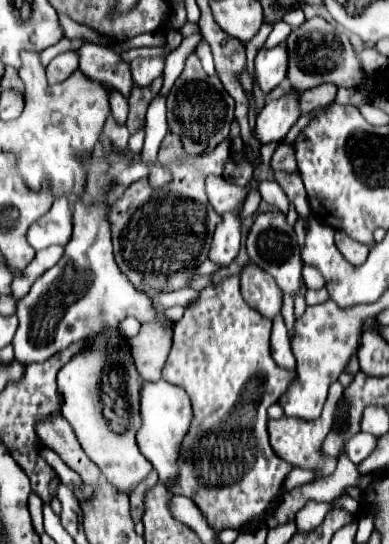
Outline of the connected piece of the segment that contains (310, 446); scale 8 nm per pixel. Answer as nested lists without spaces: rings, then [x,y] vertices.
[[[334,382],[330,386],[328,400],[326,400],[324,410],[322,410],[322,416],[318,420],[302,420],[302,418],[288,418],[288,416],[282,416],[280,420],[270,420],[268,422],[268,434],[270,434],[270,444],[272,444],[274,452],[282,460],[286,460],[286,462],[290,462],[290,464],[294,464],[298,468],[312,468],[312,470],[320,472],[322,476],[332,474],[334,468],[336,468],[336,460],[324,460],[320,448],[322,448],[324,438],[332,430],[336,406],[338,406],[338,400],[340,400],[342,392],[344,392],[344,386],[340,382]]]

